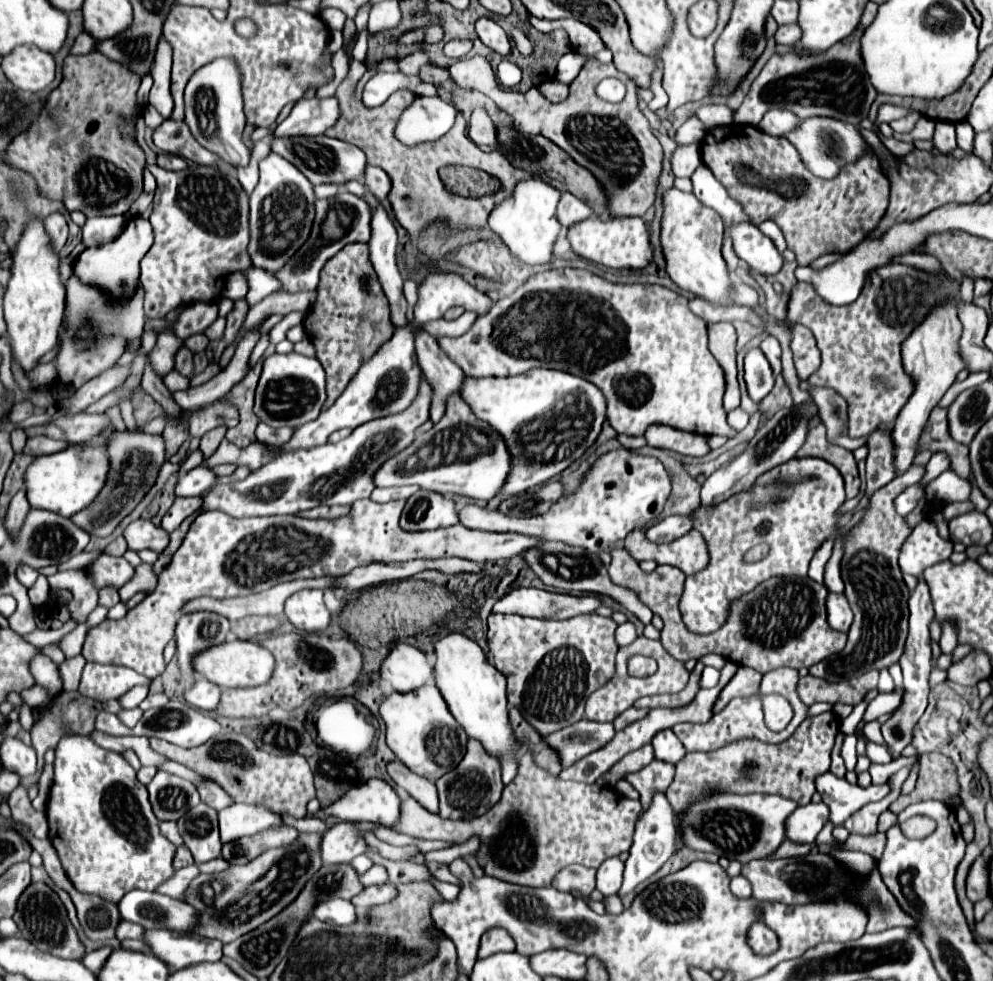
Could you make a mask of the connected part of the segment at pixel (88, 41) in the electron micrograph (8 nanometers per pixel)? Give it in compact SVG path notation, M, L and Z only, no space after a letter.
M81 33L77 39L75 39L75 45L73 45L73 49L71 49L71 53L73 55L87 55L87 53L91 53L91 51L95 51L97 49L97 39L95 37L91 37L89 33Z

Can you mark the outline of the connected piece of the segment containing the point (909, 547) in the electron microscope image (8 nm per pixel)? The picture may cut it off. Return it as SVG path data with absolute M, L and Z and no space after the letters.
M923 517L901 547L899 567L903 573L911 573L917 577L927 567L949 559L951 553L953 543L939 537L933 517Z

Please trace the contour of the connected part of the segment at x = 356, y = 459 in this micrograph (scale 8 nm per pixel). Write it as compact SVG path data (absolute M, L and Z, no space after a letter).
M423 381L419 397L403 413L359 425L339 443L325 443L315 449L297 449L297 453L277 457L271 465L251 471L245 481L213 489L205 499L205 509L219 509L231 517L263 517L289 515L317 505L353 505L353 501L367 499L375 489L373 477L379 467L411 445L413 431L429 419L429 401L431 387Z

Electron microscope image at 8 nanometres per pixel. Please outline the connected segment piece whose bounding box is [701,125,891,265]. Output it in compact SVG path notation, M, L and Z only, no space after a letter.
M737 125L737 129L735 127L711 129L711 133L707 133L707 137L703 139L701 155L703 155L703 163L727 187L733 199L737 199L743 205L745 213L751 217L755 225L763 223L765 219L771 219L781 227L789 249L795 251L797 255L799 265L809 265L815 259L829 253L845 253L851 245L857 245L859 241L863 241L863 237L867 237L875 229L875 225L881 223L889 205L889 191L891 191L889 181L887 177L883 177L879 157L871 151L867 151L855 163L847 163L837 177L821 179L815 177L805 167L799 151L785 137L767 135L753 125Z

